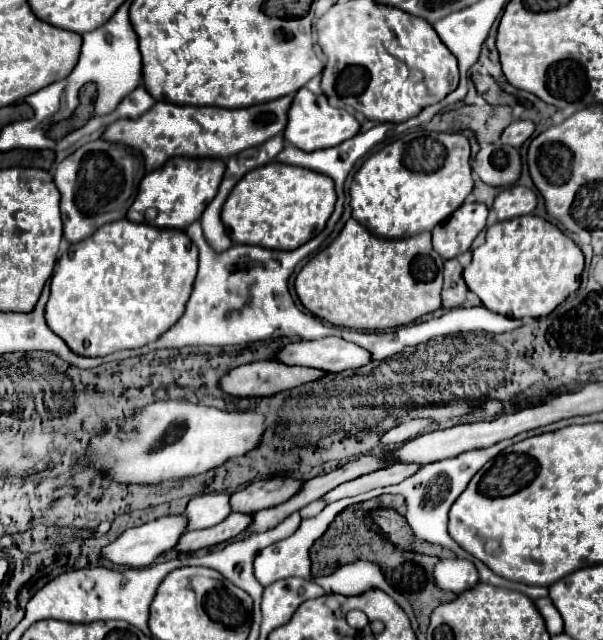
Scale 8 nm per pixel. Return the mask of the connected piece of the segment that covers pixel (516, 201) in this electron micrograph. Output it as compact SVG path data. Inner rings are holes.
M514 185L496 195L492 211L496 213L498 221L504 221L504 219L528 215L534 211L534 207L536 207L536 193L528 187Z

